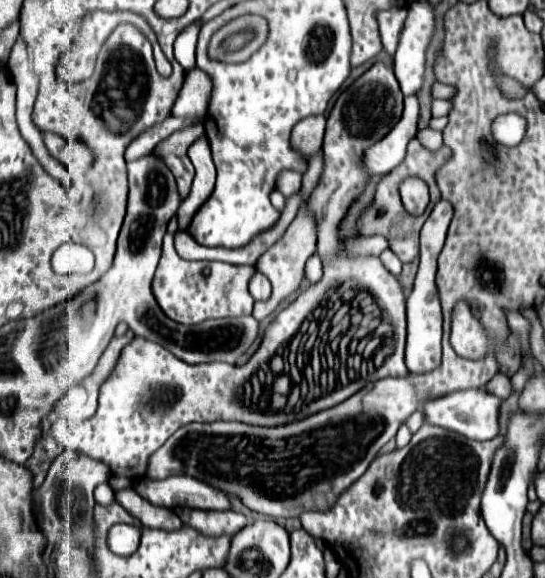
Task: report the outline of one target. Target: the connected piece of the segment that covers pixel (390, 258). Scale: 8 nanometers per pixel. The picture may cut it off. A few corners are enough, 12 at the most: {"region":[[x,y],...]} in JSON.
{"region":[[386,249],[380,255],[382,265],[392,273],[402,273],[402,261]]}

